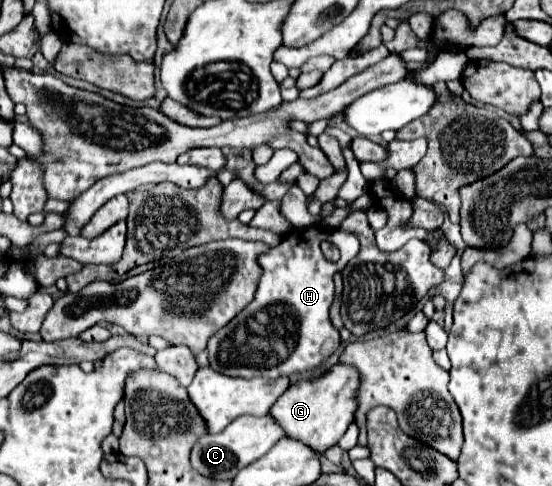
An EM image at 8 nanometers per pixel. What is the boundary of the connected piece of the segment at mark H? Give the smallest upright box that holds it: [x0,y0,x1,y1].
[207,225,359,377]

